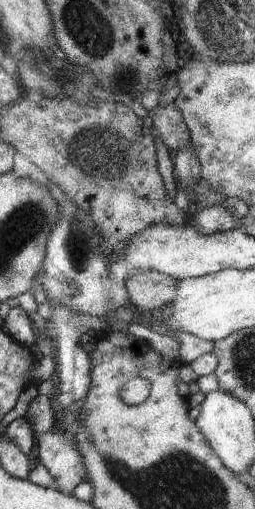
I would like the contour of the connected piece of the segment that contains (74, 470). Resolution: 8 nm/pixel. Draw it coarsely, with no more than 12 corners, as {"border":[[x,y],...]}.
{"border":[[69,432],[36,433],[53,488],[73,491],[85,464]]}

